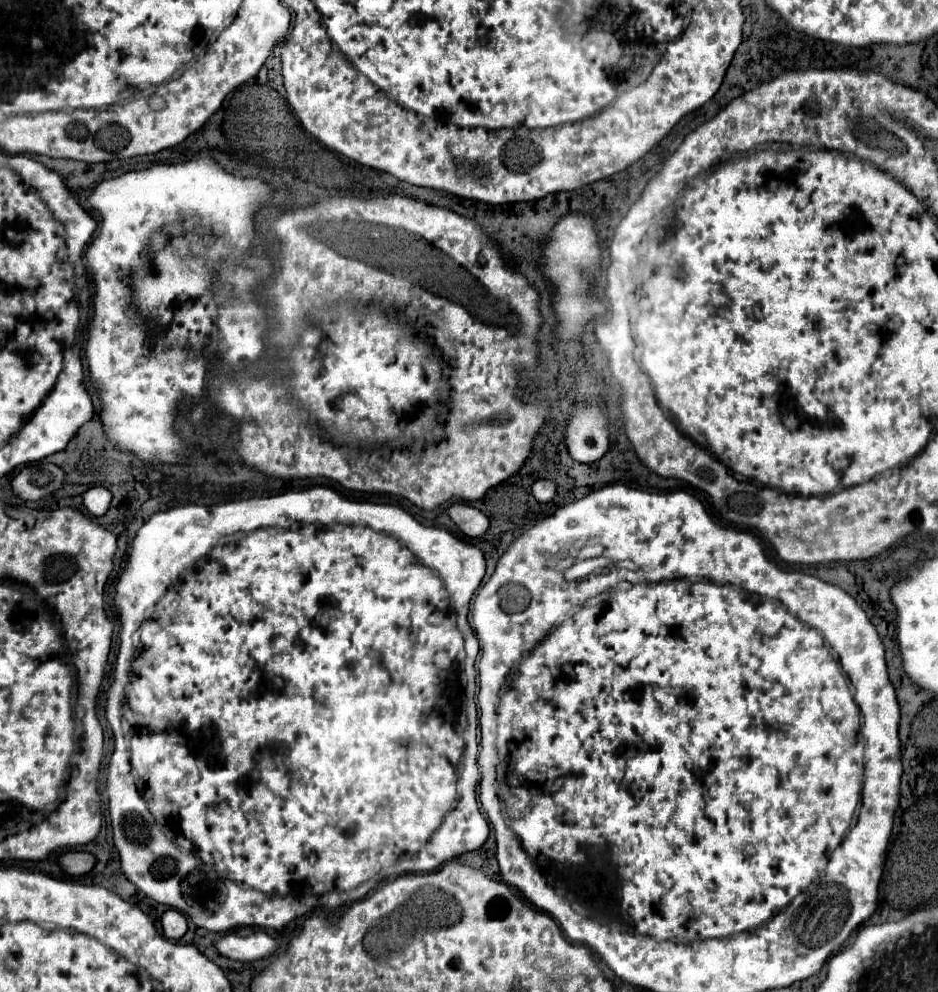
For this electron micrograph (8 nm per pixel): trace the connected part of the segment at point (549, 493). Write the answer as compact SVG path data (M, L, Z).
M541 479L541 481L535 481L533 487L531 487L531 493L537 501L541 503L547 503L555 497L555 483L553 481L547 481L547 479Z

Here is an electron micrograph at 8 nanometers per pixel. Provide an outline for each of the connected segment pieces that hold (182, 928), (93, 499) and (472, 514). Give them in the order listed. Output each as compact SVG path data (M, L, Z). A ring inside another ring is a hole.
M167 909L163 913L163 919L161 919L161 925L163 925L163 933L165 937L169 939L181 939L187 931L187 919L183 913L175 911L175 909Z
M91 487L85 495L83 495L83 505L85 509L99 517L99 515L105 515L105 511L109 509L109 503L111 503L111 493L105 489L105 487Z
M453 503L449 507L449 517L471 539L481 537L489 529L489 519L479 509L467 503Z

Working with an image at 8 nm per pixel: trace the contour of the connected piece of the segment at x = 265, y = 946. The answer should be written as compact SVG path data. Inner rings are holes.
M253 927L235 929L227 935L223 935L223 939L217 943L217 951L223 957L243 961L243 963L267 959L277 951L277 947L279 945L273 937L269 937L265 931L253 929Z

